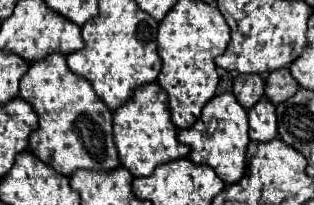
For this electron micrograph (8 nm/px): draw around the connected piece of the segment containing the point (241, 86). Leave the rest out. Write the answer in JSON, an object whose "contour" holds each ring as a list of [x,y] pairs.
{"contour":[[[237,75],[233,83],[233,95],[237,101],[249,109],[263,99],[263,77],[261,75]]]}

